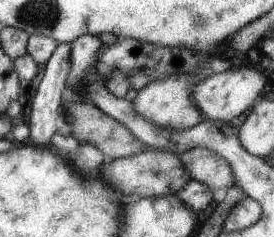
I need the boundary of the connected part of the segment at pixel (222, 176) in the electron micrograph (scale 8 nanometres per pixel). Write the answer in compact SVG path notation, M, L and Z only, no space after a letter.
M194 148L187 149L179 157L190 178L208 185L211 191L221 187L229 188L236 183L232 167L218 153L204 148Z

